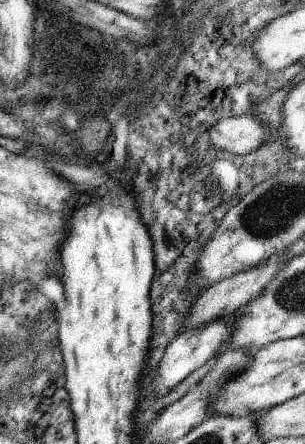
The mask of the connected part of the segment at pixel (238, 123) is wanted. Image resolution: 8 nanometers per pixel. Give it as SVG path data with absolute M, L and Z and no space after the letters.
M252 114L240 118L224 118L210 130L210 140L230 154L250 154L268 138L268 126Z

